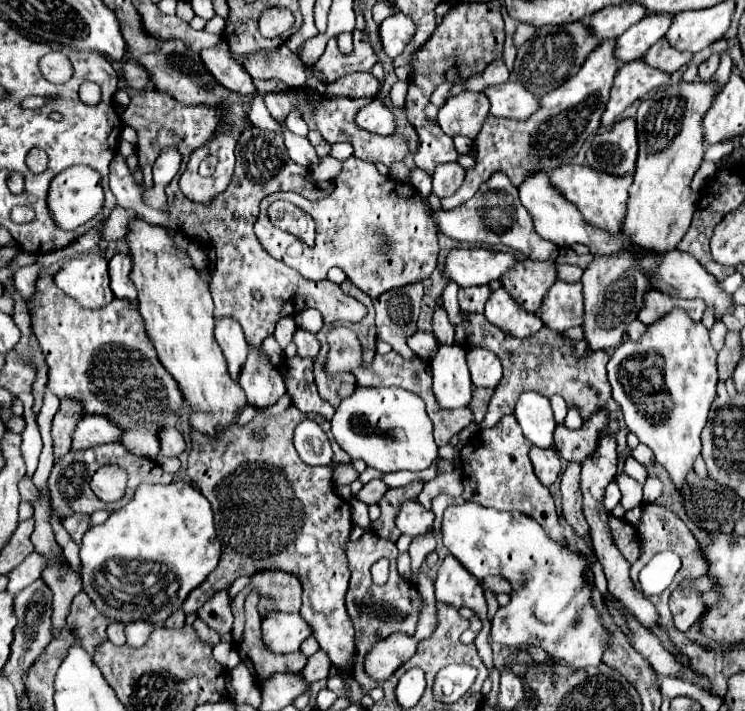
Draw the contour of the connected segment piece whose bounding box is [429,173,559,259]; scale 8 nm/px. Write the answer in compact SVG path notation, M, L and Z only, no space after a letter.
M493 173L489 181L481 185L481 189L463 205L451 211L433 211L429 207L429 213L435 221L435 225L451 239L463 241L463 243L479 243L479 245L497 245L503 243L515 251L523 251L531 259L555 259L559 255L559 247L551 241L545 241L539 237L533 229L531 217L527 209L521 205L517 197L517 187L505 177L503 173Z

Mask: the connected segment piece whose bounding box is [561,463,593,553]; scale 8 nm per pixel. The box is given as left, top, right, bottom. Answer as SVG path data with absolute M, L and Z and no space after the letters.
M569 463L563 477L561 477L561 495L563 495L563 517L573 527L575 535L583 537L587 543L587 549L593 553L591 539L589 539L589 527L581 511L581 489L579 489L579 471L581 465Z

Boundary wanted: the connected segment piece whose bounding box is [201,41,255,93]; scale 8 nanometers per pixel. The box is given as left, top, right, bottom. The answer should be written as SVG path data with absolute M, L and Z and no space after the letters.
M223 41L215 47L203 49L201 57L205 61L205 67L225 85L227 89L235 89L237 93L255 93L255 83L249 77L249 73L231 57L229 45Z

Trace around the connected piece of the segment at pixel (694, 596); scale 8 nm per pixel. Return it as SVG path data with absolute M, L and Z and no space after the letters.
M677 587L669 597L669 607L673 613L675 627L679 631L689 631L697 617L701 617L701 609L705 609L705 603L699 599L697 591Z

